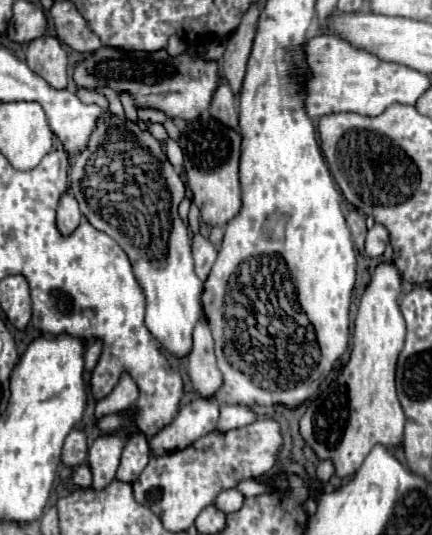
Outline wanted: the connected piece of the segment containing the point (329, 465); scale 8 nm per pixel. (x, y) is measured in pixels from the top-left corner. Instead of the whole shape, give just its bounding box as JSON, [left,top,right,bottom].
[316,459,334,483]

